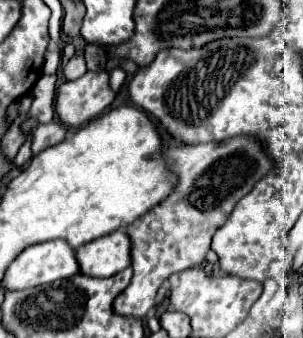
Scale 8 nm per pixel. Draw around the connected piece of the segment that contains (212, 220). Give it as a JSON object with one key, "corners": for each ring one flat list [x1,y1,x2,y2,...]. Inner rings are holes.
{"corners":[[236,137,222,143,200,145,168,143,164,159,176,175,174,191,126,227,132,255,132,281,112,303,112,311,122,317,144,319,154,305,158,287,168,275,200,265,210,251,216,227,228,219,238,199,252,191,260,177,272,169,272,159,264,155,264,147,260,147,256,137],[194,201,198,201,198,207]]}

